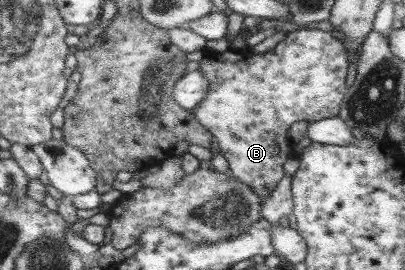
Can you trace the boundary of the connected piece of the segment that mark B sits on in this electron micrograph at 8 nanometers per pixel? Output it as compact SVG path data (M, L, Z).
M298 29L264 54L255 55L248 50L238 52L224 48L212 54L207 53L199 64L201 74L209 80L209 95L192 112L200 120L200 124L214 134L221 153L230 165L231 174L263 198L271 196L277 184L286 176L285 164L294 151L289 137L292 125L301 121L317 122L337 117L348 92L347 50L341 40L323 30Z

